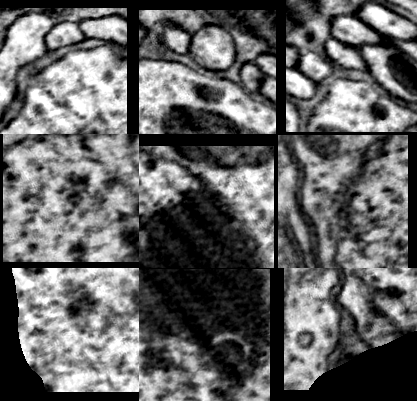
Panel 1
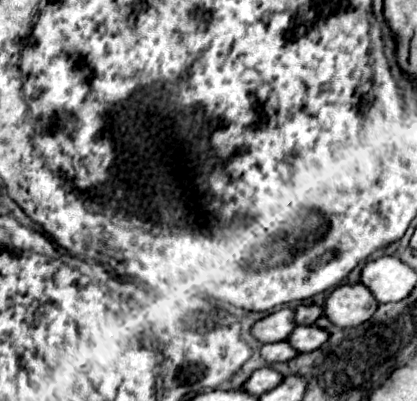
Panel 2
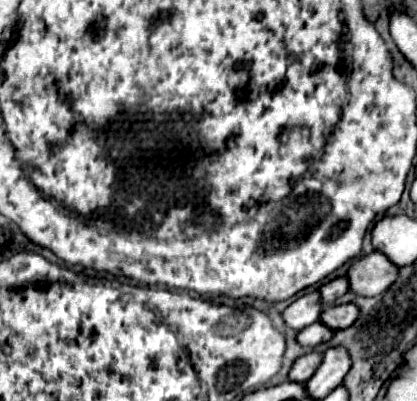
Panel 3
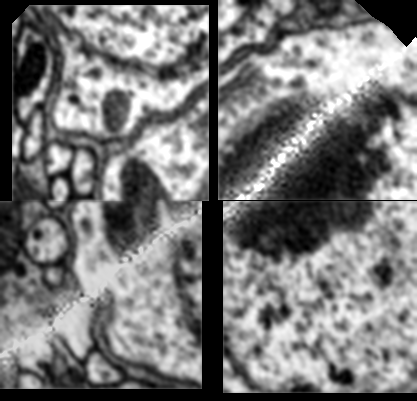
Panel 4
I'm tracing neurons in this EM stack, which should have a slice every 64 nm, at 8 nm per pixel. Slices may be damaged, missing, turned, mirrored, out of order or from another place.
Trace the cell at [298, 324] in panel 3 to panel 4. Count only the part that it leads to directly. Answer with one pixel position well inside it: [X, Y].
[80, 175]

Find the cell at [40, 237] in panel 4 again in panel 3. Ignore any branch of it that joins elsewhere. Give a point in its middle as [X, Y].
[371, 276]

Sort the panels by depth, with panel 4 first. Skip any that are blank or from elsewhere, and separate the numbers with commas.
4, 1, 2, 3

